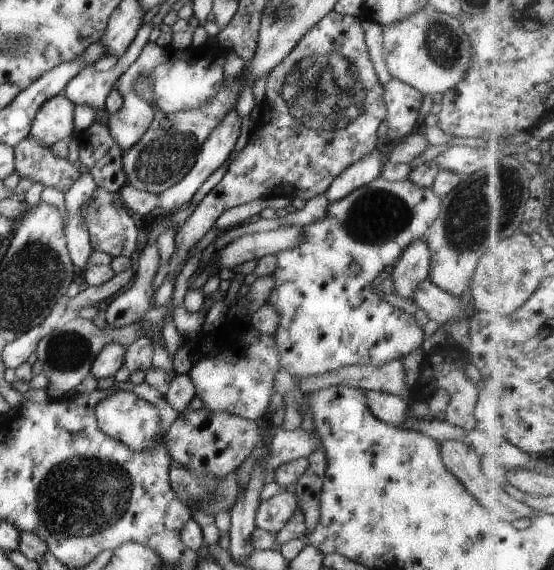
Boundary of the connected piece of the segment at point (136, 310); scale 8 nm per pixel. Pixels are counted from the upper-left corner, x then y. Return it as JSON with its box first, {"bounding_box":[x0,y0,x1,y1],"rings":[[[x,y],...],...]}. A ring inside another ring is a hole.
{"bounding_box":[104,243,158,329],"rings":[[[156,243],[144,245],[137,257],[137,264],[130,288],[115,297],[104,310],[105,321],[112,329],[140,320],[148,308],[152,308],[150,297],[155,291],[150,288],[150,284],[158,266]]]}

